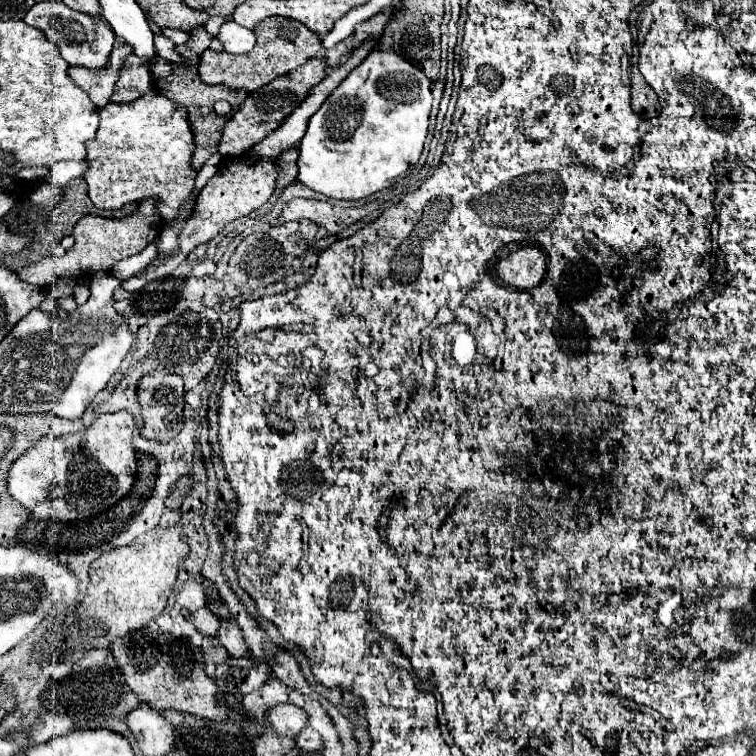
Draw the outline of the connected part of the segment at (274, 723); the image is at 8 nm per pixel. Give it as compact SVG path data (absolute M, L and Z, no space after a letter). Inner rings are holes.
M278 704L266 712L266 720L278 736L298 736L308 726L308 716L304 710L292 704Z

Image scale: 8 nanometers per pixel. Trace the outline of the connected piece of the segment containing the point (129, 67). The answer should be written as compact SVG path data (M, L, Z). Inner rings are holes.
M134 54L128 56L120 70L120 78L116 82L112 102L132 102L132 100L144 96L152 88L150 80L152 78L150 78L148 62Z

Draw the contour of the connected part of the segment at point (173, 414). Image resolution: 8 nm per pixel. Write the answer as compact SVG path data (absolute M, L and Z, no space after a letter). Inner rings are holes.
M150 372L140 378L138 382L138 404L140 404L140 414L144 420L144 426L140 430L140 436L146 440L156 440L156 442L170 442L176 438L176 434L182 430L184 420L184 382L178 374L164 374L164 372Z

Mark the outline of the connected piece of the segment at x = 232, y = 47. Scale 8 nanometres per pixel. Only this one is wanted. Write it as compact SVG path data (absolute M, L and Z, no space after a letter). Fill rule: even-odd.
M230 18L224 22L224 26L220 28L216 38L222 42L224 50L230 52L230 54L246 54L256 44L254 32L244 28L244 26L240 26L240 24L236 24Z

